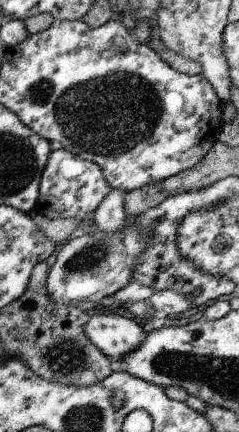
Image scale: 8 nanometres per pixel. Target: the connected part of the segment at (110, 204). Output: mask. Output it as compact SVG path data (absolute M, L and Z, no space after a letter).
M111 189L106 195L106 198L94 211L97 230L106 234L115 234L126 227L128 221L123 205L125 194L124 190Z

